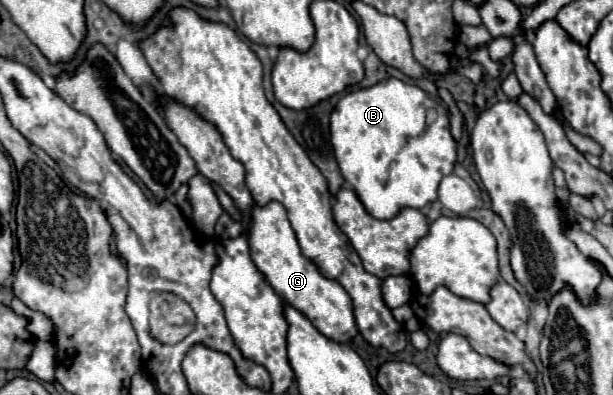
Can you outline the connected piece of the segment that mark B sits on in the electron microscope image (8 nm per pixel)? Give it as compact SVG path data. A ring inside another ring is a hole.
M396 78L384 80L372 88L346 94L330 116L332 146L342 176L356 190L364 208L378 220L392 220L402 208L424 208L436 200L440 178L450 174L456 164L456 142L450 134L446 108L432 100L422 88L404 84ZM436 108L436 120L426 122L426 110Z

